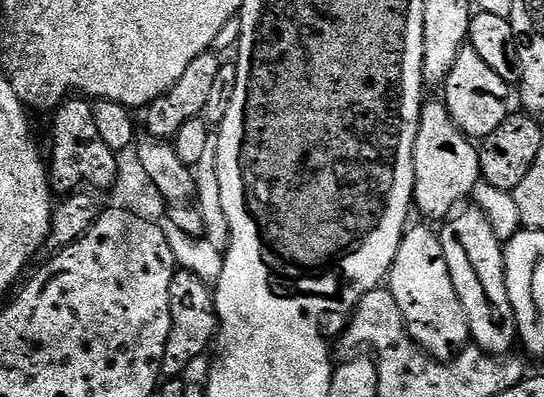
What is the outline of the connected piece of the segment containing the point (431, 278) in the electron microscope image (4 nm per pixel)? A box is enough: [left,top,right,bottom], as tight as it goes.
[388,224,471,362]

